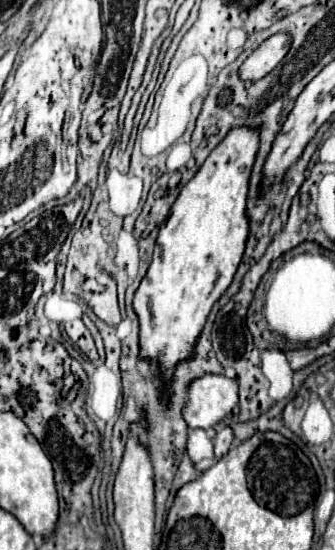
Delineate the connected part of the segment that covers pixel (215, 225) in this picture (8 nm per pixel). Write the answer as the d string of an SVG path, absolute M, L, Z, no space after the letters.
M261 125L233 127L225 135L225 139L211 151L211 155L199 167L195 177L181 189L177 201L171 207L167 221L159 229L153 261L135 293L133 309L141 323L141 333L139 333L141 355L161 359L163 365L167 367L167 373L175 367L177 361L193 353L195 341L207 321L213 303L231 285L233 275L245 253L245 243L249 235L249 215L247 215L249 177L259 151L259 137L261 137Z

